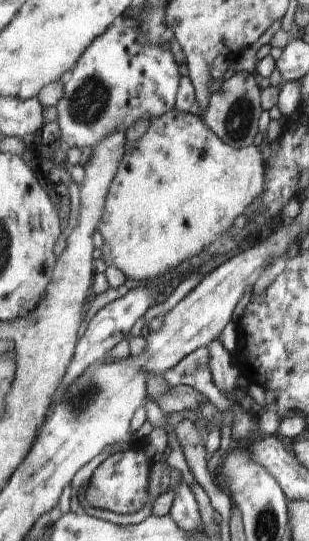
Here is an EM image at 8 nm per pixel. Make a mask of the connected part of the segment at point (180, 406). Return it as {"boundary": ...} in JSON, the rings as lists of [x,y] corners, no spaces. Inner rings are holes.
{"boundary":[[[177,385],[160,395],[158,399],[151,399],[159,405],[165,414],[179,412],[180,410],[195,410],[207,400],[203,393],[189,385]]]}

